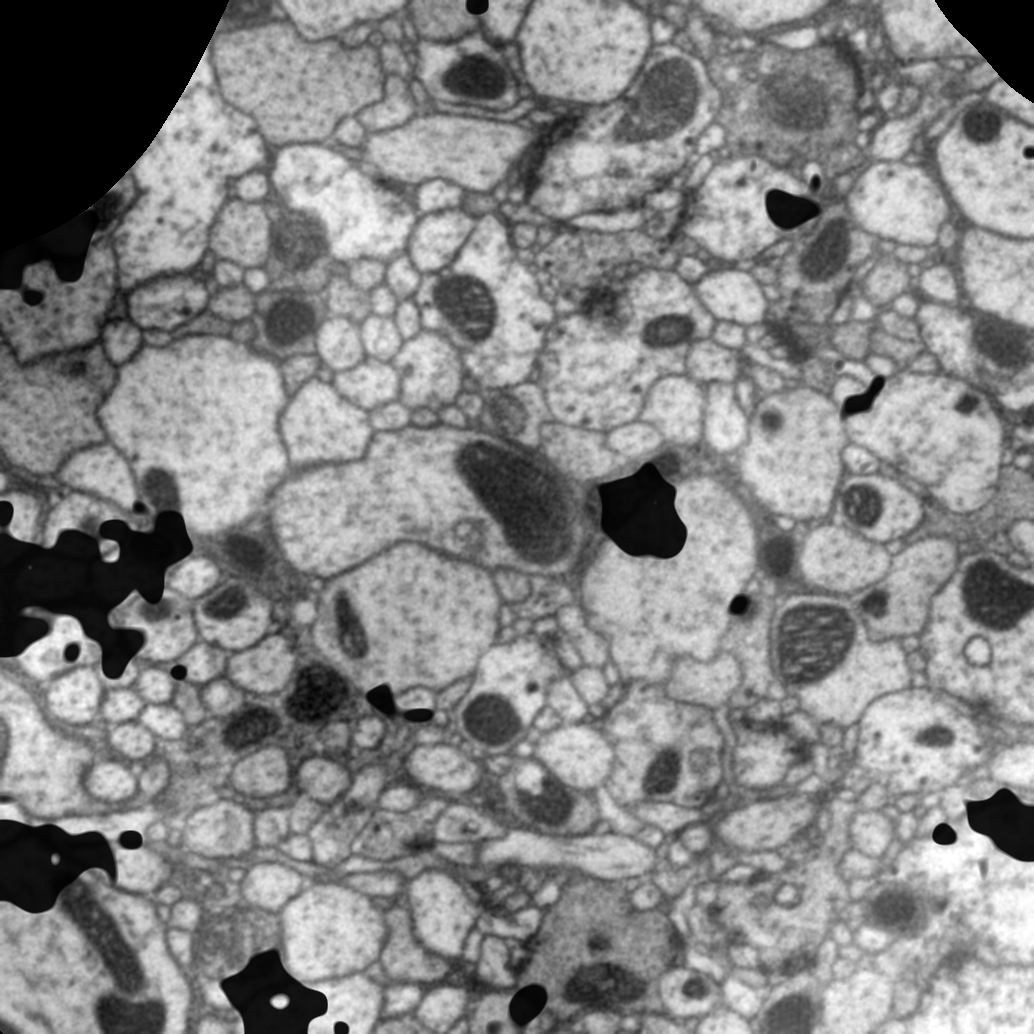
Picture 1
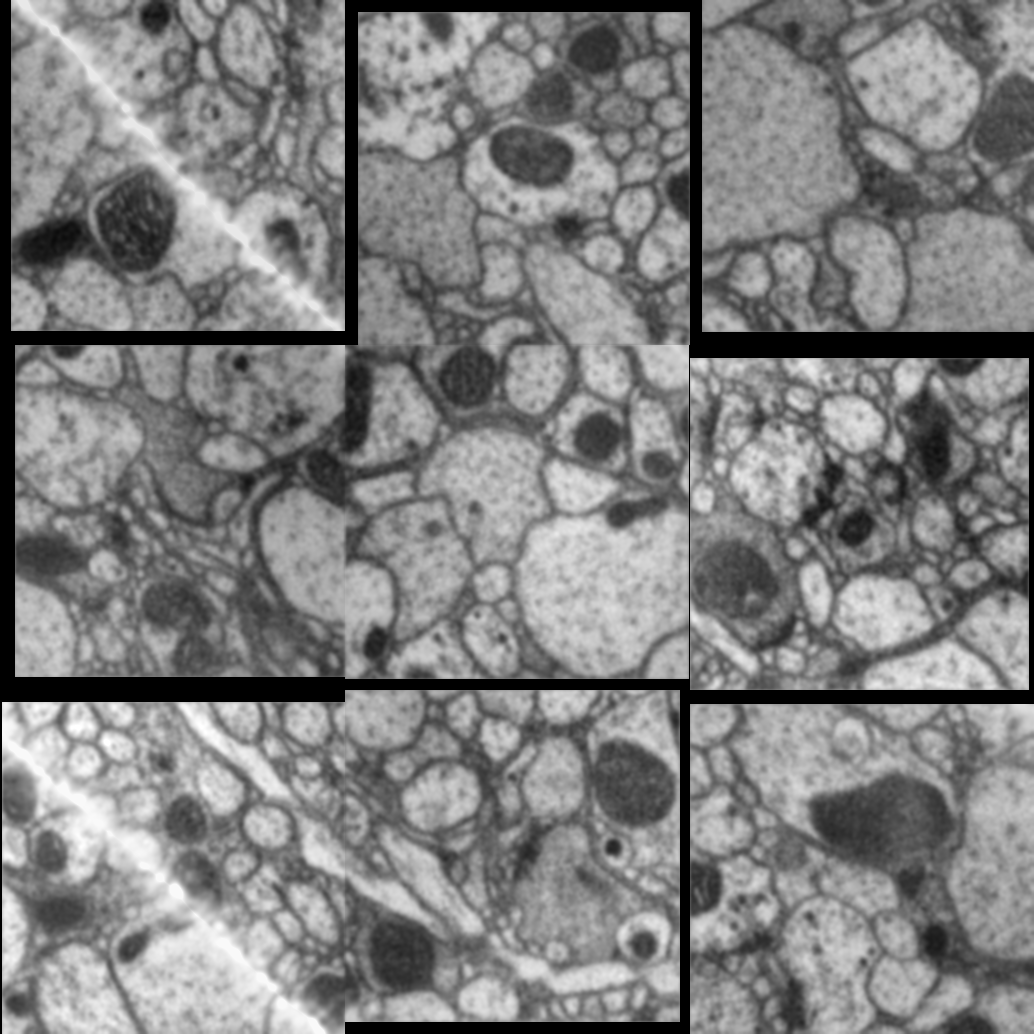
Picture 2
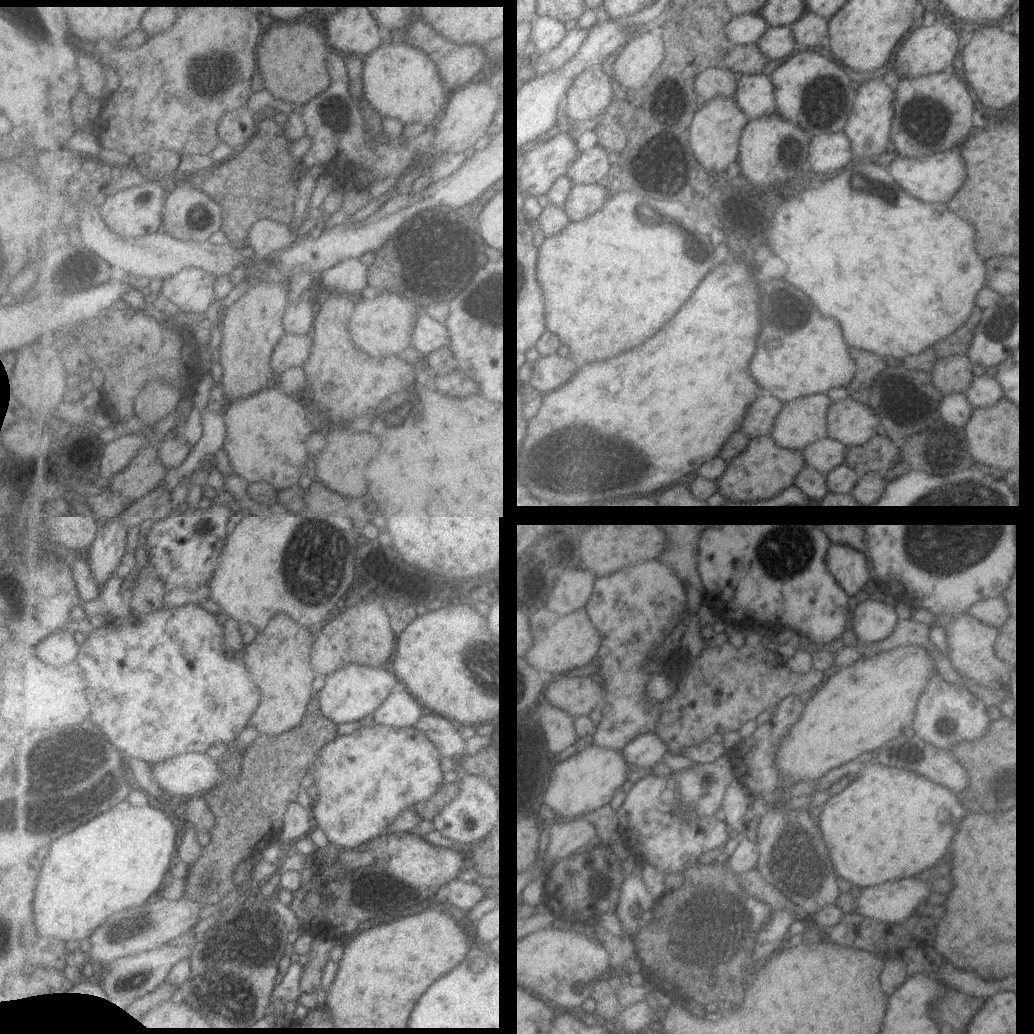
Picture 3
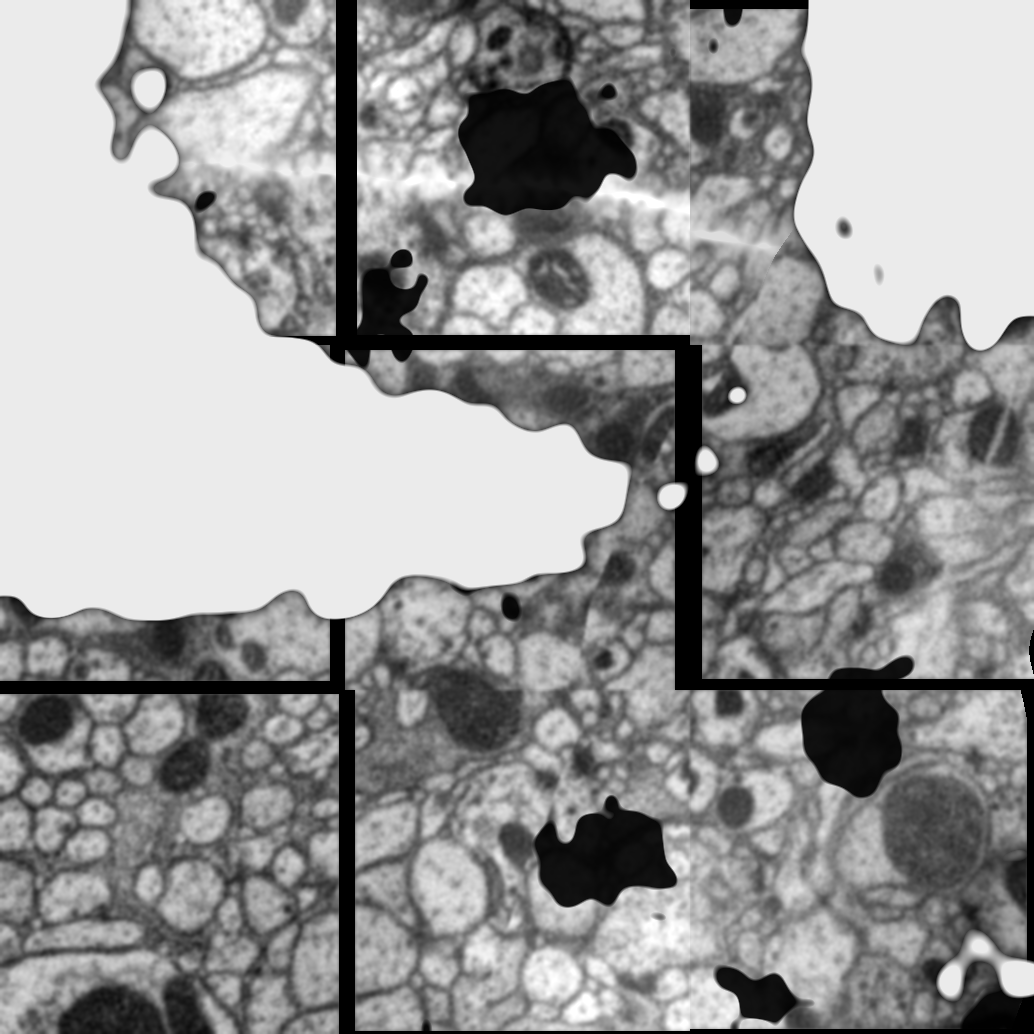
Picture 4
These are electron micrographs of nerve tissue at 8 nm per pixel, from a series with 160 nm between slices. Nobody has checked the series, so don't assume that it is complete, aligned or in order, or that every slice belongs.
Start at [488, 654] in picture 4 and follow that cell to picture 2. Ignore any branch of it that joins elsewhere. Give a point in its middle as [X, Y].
[48, 4]

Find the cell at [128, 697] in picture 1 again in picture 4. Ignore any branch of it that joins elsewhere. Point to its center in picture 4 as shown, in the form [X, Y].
[50, 824]

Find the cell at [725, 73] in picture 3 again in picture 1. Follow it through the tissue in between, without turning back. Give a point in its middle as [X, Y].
[222, 697]

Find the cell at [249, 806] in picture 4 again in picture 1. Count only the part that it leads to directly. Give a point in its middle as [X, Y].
[321, 777]

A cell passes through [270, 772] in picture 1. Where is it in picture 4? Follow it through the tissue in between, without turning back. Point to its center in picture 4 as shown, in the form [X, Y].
[204, 821]

